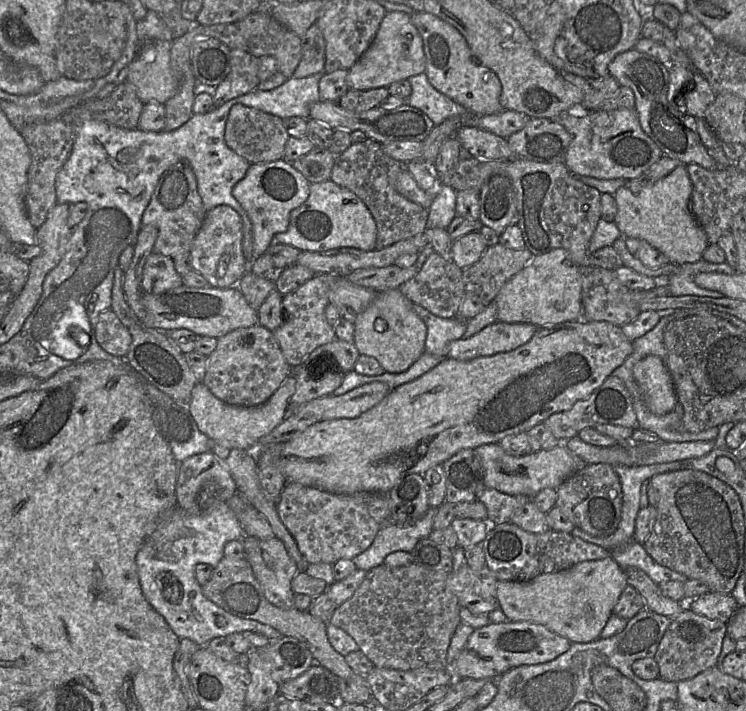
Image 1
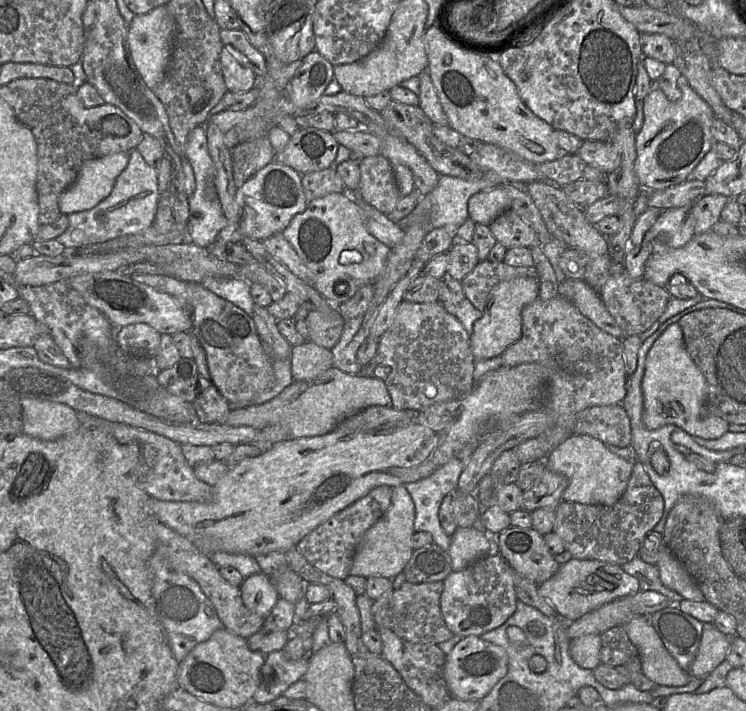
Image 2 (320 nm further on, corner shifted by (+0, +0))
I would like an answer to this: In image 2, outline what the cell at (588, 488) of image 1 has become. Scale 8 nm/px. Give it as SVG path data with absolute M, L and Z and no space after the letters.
M634 461L626 490L615 504L604 506L562 501L555 509L553 531L573 558L622 566L638 555L645 537L654 530L663 512L663 496L653 485L643 464Z

